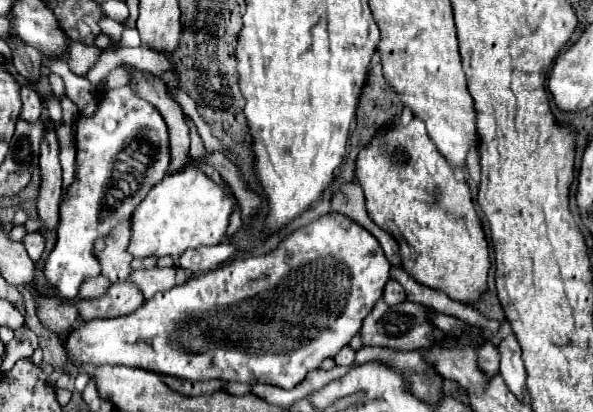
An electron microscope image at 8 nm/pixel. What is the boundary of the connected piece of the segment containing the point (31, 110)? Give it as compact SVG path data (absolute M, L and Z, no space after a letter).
M20 85L22 95L22 113L20 117L26 121L36 121L42 115L42 99L40 93L30 85Z

